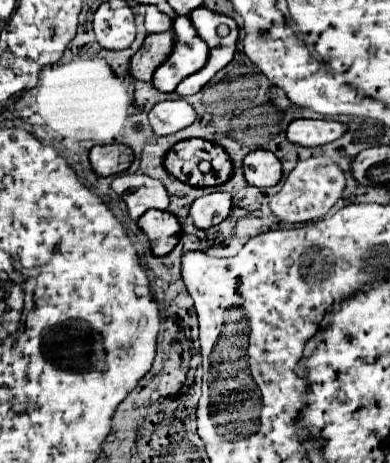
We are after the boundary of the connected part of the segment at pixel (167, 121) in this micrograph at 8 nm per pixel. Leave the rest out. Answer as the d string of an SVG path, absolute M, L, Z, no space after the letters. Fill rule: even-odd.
M167 100L153 106L149 112L149 124L155 134L167 136L183 130L195 120L195 110L185 100Z

